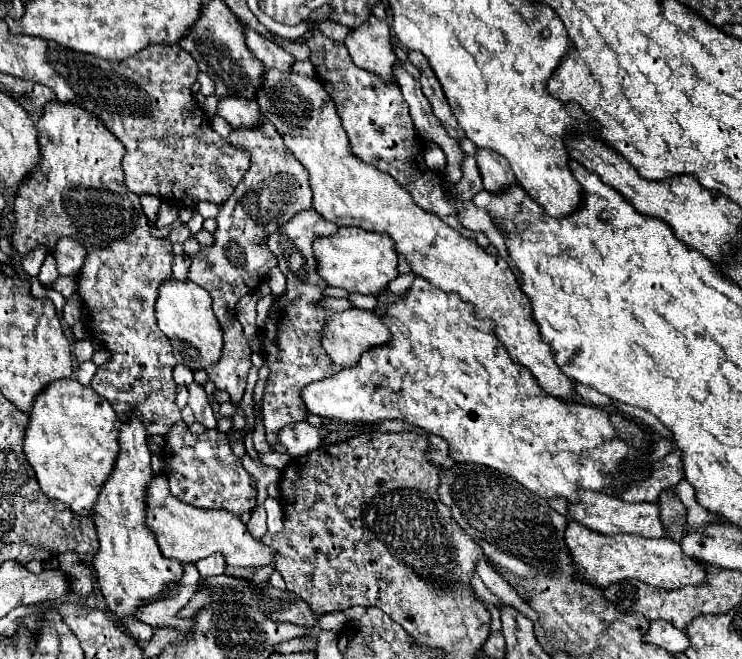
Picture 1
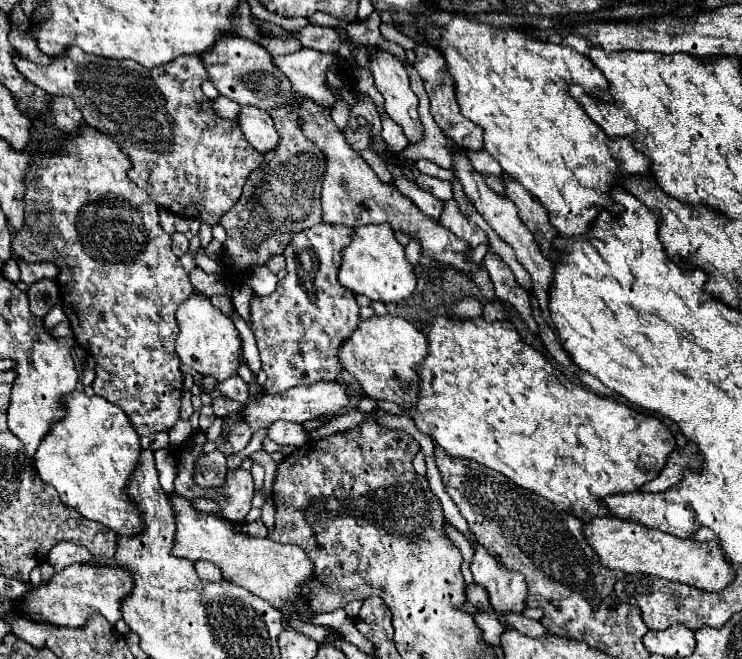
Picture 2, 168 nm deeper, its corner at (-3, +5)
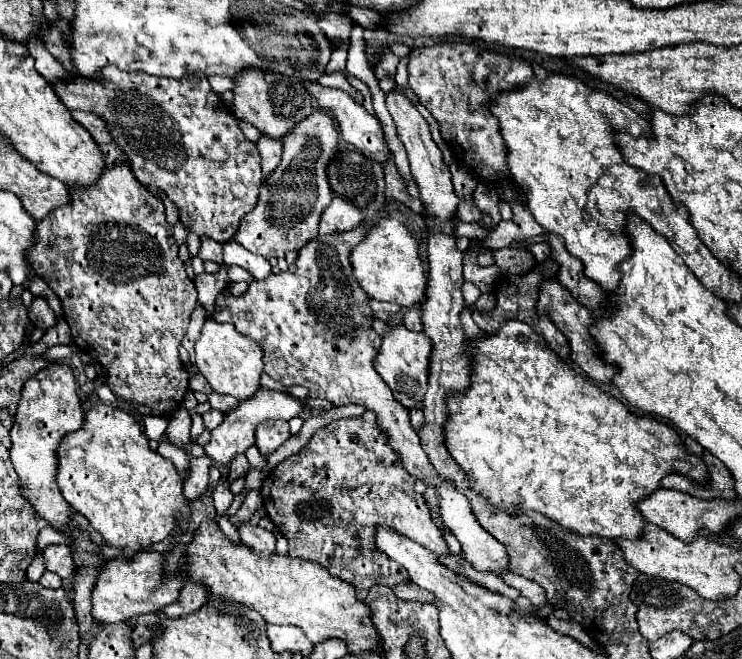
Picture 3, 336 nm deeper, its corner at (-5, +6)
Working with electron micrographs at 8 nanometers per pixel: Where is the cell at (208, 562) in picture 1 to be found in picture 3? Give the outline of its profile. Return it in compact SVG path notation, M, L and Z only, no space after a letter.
M188 582L186 590L182 590L178 602L166 606L162 610L162 614L166 614L166 618L184 618L186 614L200 610L206 602L206 588L202 584L196 582Z

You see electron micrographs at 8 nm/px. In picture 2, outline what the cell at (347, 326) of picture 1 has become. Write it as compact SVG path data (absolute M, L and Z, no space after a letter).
M382 315L360 321L356 331L340 345L338 359L342 367L358 379L364 393L372 399L386 399L398 403L402 409L408 409L418 397L418 375L414 367L428 353L426 337L402 317Z

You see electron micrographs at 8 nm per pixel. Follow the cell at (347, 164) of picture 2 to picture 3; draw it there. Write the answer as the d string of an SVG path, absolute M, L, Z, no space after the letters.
M334 198L330 206L324 210L320 218L320 230L318 236L326 234L338 234L338 232L350 232L362 222L362 212L346 202L344 198Z

